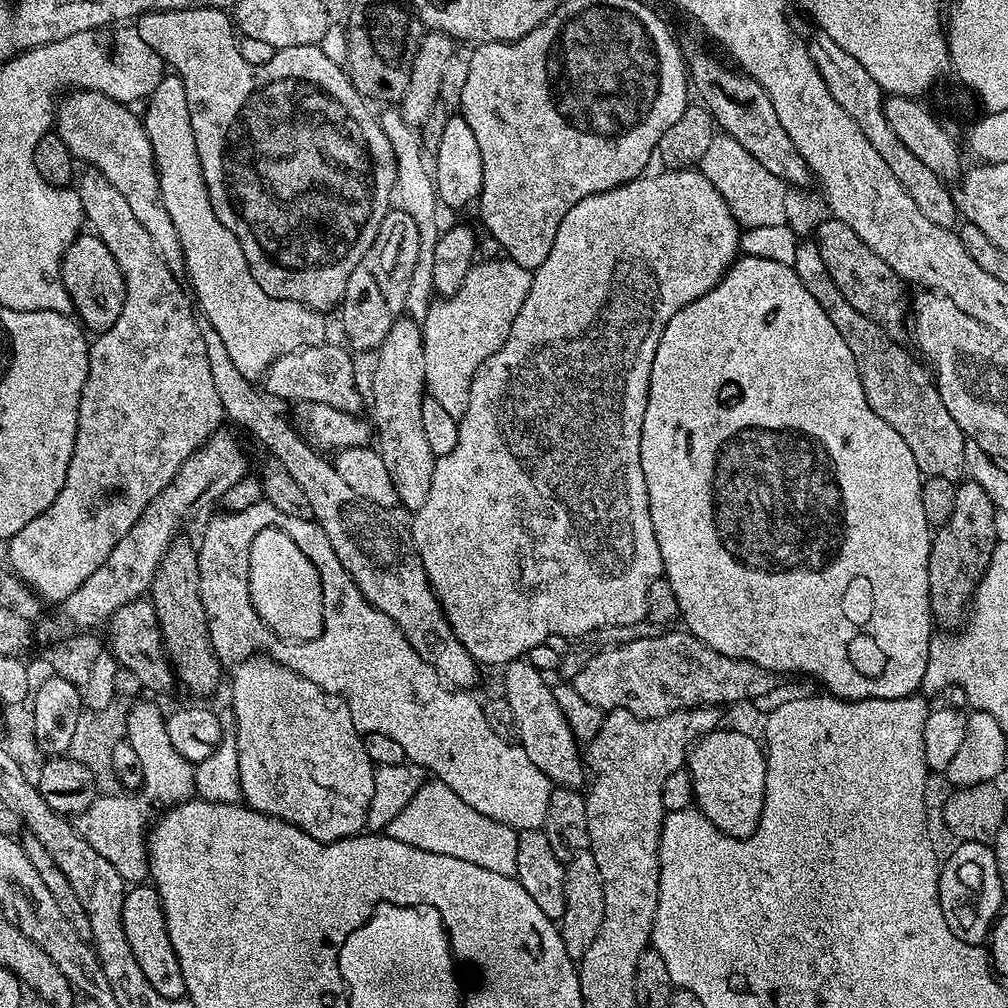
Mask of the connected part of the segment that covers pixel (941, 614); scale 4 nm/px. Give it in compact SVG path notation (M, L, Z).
M968 478L956 484L950 522L935 529L928 559L928 593L933 621L937 625L945 624L948 627L945 629L957 629L964 622L978 582L986 574L986 566L990 566L992 552L998 543L994 526L997 511L994 502L990 502L990 494Z

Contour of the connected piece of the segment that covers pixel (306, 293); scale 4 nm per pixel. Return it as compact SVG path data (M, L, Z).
M237 43L230 50L220 50L220 72L212 72L210 76L204 76L204 88L196 88L196 125L193 126L193 134L196 139L198 160L201 163L202 178L205 179L206 190L209 192L210 206L214 210L214 214L218 218L218 222L222 222L222 226L226 226L226 230L230 230L230 234L234 234L240 243L242 254L246 254L246 262L250 266L250 274L254 278L254 282L258 282L258 286L262 286L262 290L266 290L266 294L270 294L275 300L289 300L290 302L298 302L307 308L313 308L321 314L328 314L332 307L334 309L341 303L343 296L346 294L346 282L349 281L350 274L354 271L354 266L358 265L362 256L369 250L371 243L374 242L375 235L378 234L378 226L382 223L382 218L390 209L390 203L394 196L396 186L396 159L392 153L390 142L386 138L386 134L380 128L380 121L374 115L369 105L366 103L360 91L353 86L348 78L348 73L343 67L334 62L330 62L330 58L326 58L326 54L322 54L319 44L311 44L310 46L290 46L289 48L281 48L276 51L274 58L265 65L251 65L240 59L240 45Z

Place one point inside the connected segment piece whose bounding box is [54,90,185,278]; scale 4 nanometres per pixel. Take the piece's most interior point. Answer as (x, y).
(96, 128)

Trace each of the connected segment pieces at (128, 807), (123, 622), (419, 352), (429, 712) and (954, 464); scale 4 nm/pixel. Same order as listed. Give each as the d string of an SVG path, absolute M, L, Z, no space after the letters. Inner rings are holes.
M138 703L129 707L126 739L134 754L138 754L142 781L138 788L140 796L100 796L88 811L79 813L74 820L78 835L86 838L86 842L90 842L90 846L94 846L94 850L98 850L98 854L102 854L102 858L106 858L106 862L110 862L110 866L114 866L114 870L132 886L143 885L150 876L148 833L150 821L157 815L156 808L164 810L174 804L183 804L185 800L193 799L196 790L196 769L174 750L165 713L160 713L152 704Z
M141 598L122 606L108 621L107 651L111 652L119 667L130 670L138 678L144 690L149 692L168 692L174 685L174 673L167 652L164 651L164 639L158 626L156 611L151 599Z
M411 318L396 320L374 357L376 369L372 372L371 416L374 436L382 462L386 462L386 470L390 470L390 480L394 482L394 490L400 499L399 507L409 508L409 513L415 514L422 510L426 494L430 494L430 481L434 478L438 459L430 450L430 442L426 442L426 430L422 430L426 354L421 325Z
M261 502L246 508L246 510L238 510L237 512L225 511L224 516L216 516L204 528L204 541L198 544L198 578L200 579L200 598L202 606L206 612L208 619L208 637L212 643L214 654L220 659L221 665L235 666L242 661L260 653L267 654L272 659L277 660L282 666L286 666L290 670L294 670L298 674L302 674L302 678L310 678L310 682L314 682L314 686L318 686L327 692L333 692L334 695L345 701L350 710L350 714L354 718L354 726L362 734L367 732L377 732L378 734L386 734L389 738L402 746L407 759L413 764L420 764L426 768L435 779L442 781L446 786L450 786L450 790L454 790L454 794L458 794L458 798L462 798L462 802L466 802L466 806L474 806L474 810L478 810L478 814L486 814L490 818L494 818L494 822L502 822L506 826L515 828L517 833L525 832L531 828L543 829L544 819L546 818L546 806L550 806L550 794L553 790L553 783L546 778L546 774L542 774L542 770L538 770L538 766L534 766L534 762L530 762L530 758L526 758L526 750L521 748L519 743L510 743L498 738L497 734L490 728L486 722L486 714L482 707L481 701L476 701L471 691L457 690L447 683L441 681L440 676L436 673L436 667L429 660L424 659L418 654L418 650L414 650L414 646L410 646L410 642L402 634L402 630L390 618L386 618L386 614L382 614L382 610L378 610L368 601L358 590L358 586L350 578L350 574L342 566L342 562L338 562L338 554L334 554L334 546L330 546L330 538L326 538L326 534L320 528L320 525L312 520L303 520L302 518L290 518L290 514L282 514L282 510L278 510L273 504ZM264 524L281 524L283 527L289 527L289 532L299 541L300 547L304 548L311 556L312 561L317 567L318 574L324 582L325 595L328 596L328 618L326 621L326 631L324 639L320 639L308 647L288 648L282 646L282 642L274 638L271 628L267 627L261 620L255 608L252 606L252 599L248 594L248 563L250 562L250 554L248 550L248 540L255 536L257 529L263 528Z
M814 242L800 243L794 267L798 278L802 278L802 286L806 286L810 294L814 294L814 302L818 302L822 310L826 310L826 318L830 318L838 334L846 338L846 346L850 346L850 354L854 354L854 362L858 366L866 402L870 402L874 414L878 414L878 418L882 418L887 424L894 426L898 434L902 434L902 442L910 446L910 454L914 454L914 462L918 462L921 474L925 477L959 481L966 472L966 437L958 422L954 422L950 410L942 406L942 398L929 369L915 355L908 356L907 350L899 348L896 345L899 343L884 329L870 322L870 318L858 314L858 310L854 310L854 306L850 306L846 298L842 298L830 274L826 274L826 262L822 262L822 254Z

